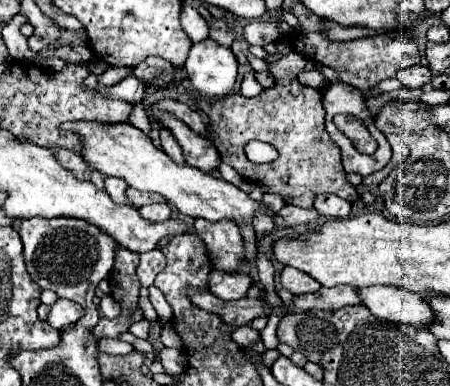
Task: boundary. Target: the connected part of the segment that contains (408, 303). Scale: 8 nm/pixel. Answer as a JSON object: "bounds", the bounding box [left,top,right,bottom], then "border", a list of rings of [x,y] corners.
{"bounds":[360,287,434,329],"border":[[[366,287],[360,289],[364,305],[370,313],[384,321],[398,321],[414,329],[430,329],[434,311],[422,295],[400,287]]]}

